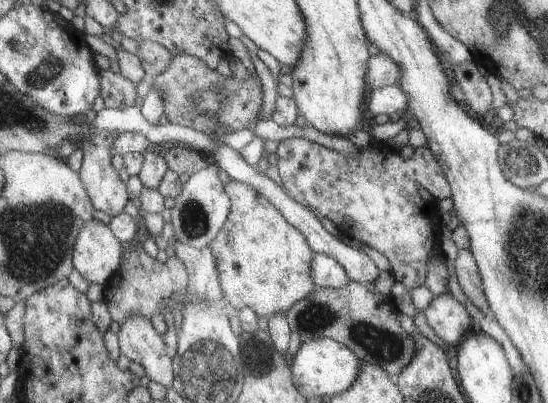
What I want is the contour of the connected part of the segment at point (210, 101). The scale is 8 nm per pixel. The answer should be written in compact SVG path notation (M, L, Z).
M174 55L170 65L156 78L150 79L162 94L163 110L170 123L192 128L200 133L212 133L223 127L241 131L259 121L263 104L263 89L259 78L254 74L246 80L225 79L216 70L211 70L196 56Z

